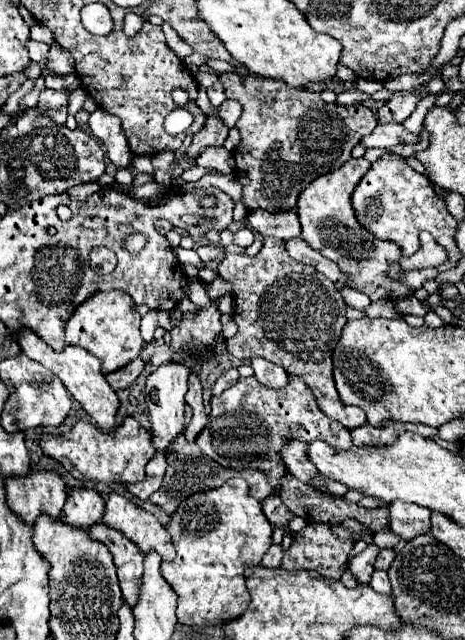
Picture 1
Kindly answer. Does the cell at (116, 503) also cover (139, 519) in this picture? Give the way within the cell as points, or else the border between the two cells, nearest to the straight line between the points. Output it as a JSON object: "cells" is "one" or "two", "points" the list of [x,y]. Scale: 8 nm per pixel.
{"cells":"one","points":[[125,516]]}

